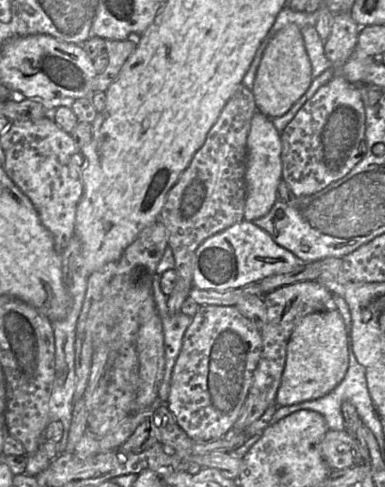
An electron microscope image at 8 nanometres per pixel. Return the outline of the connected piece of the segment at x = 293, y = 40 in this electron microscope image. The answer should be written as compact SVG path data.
M288 24L269 42L258 67L252 88L257 111L269 118L284 115L305 94L312 80L311 62L302 31L296 24Z

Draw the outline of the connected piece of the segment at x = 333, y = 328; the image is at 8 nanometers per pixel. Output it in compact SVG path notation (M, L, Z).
M337 309L304 316L294 328L287 345L286 362L276 404L289 406L327 395L343 380L348 366L348 335Z

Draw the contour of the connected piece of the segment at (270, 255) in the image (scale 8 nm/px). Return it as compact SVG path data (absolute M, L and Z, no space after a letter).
M242 220L207 238L197 248L193 285L202 290L238 289L258 284L269 276L290 272L303 263L291 251L278 245L265 230L252 221Z

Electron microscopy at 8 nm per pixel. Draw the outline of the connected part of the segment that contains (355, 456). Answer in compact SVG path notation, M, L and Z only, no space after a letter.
M346 430L327 431L320 444L320 452L330 470L368 464L369 460L367 446L360 445Z

